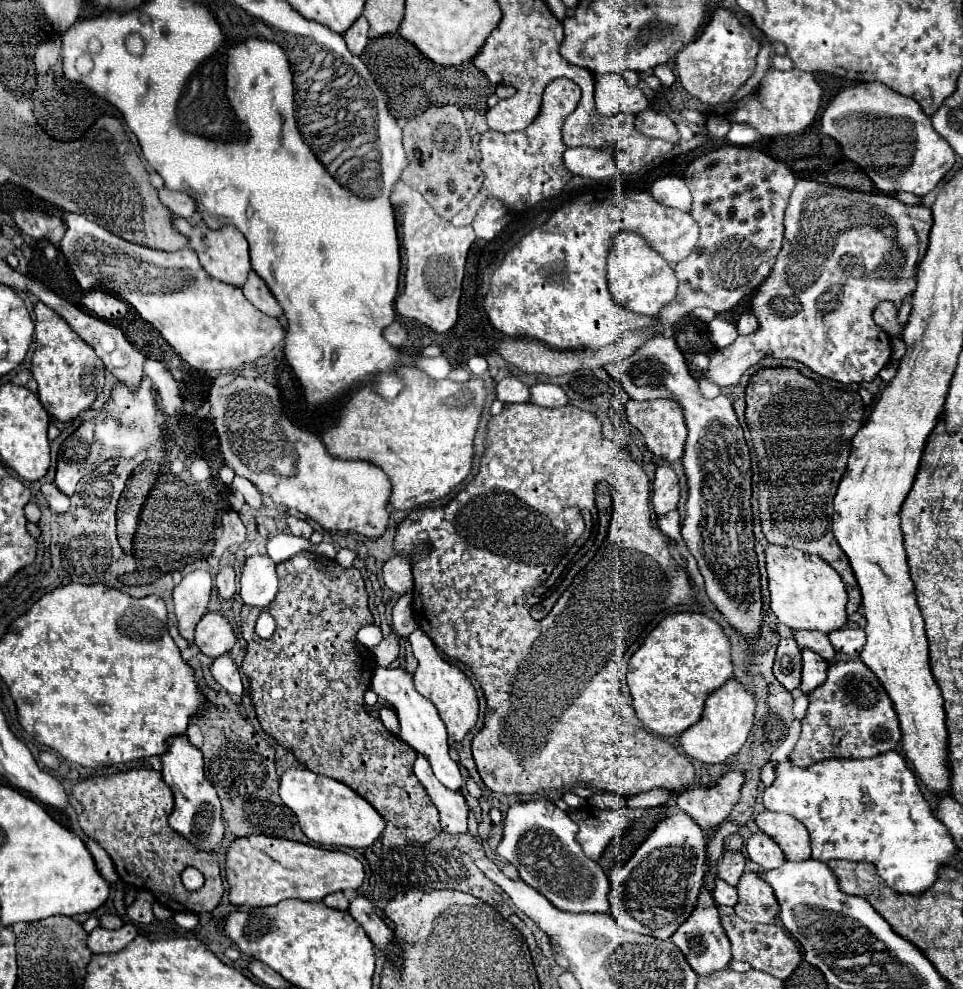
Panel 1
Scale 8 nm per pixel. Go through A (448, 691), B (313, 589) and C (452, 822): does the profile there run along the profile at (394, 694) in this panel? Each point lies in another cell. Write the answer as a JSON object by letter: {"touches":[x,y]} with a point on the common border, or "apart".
{"A":{"touches":[434,706]},"B":{"touches":[408,745]},"C":{"touches":[435,776]}}

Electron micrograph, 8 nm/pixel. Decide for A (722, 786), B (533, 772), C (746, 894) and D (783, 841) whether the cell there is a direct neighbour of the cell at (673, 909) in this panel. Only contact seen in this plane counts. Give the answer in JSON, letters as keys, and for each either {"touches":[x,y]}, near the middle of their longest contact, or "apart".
{"A":{"touches":[693,819]},"B":"apart","C":"apart","D":"apart"}

